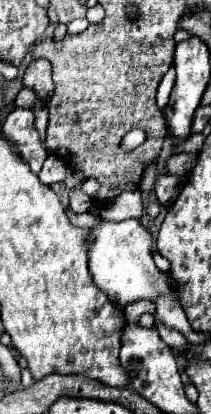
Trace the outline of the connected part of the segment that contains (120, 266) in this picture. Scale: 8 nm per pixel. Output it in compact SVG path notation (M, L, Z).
M100 218L96 226L90 228L88 236L88 268L94 284L118 306L124 310L136 302L156 304L158 298L180 302L180 282L174 282L168 272L156 268L152 258L152 232L146 230L138 220L110 222Z

